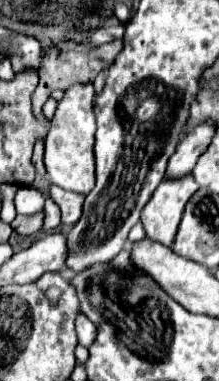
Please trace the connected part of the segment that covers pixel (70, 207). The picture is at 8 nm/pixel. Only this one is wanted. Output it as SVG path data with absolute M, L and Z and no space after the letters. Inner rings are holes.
M51 186L49 188L51 198L61 206L61 222L65 228L71 228L79 218L81 218L81 208L83 208L83 194L75 194L75 192L67 192L59 186Z

